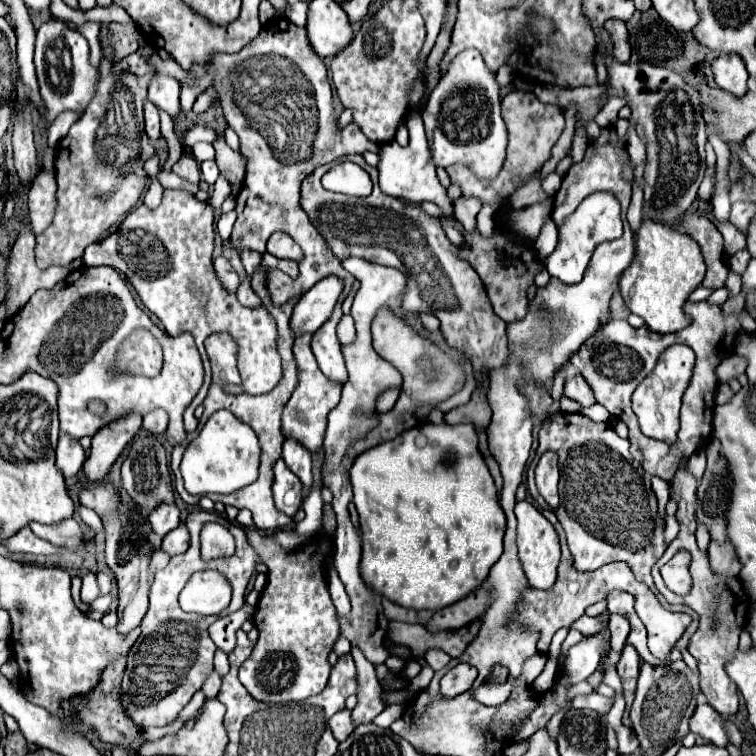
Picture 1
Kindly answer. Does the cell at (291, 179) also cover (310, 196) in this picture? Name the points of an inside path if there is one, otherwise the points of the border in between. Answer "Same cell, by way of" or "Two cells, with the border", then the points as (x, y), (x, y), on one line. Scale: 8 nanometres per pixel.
Two cells, with the border (338, 161), (318, 167), (303, 180), (300, 187), (300, 205), (307, 213), (311, 224), (321, 233), (322, 239), (325, 239), (329, 248)

